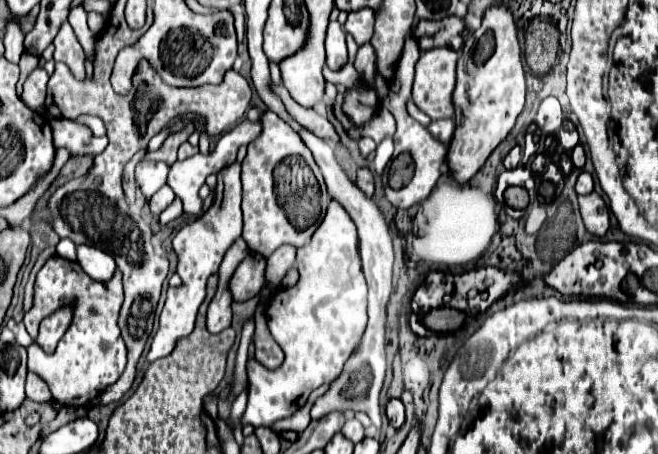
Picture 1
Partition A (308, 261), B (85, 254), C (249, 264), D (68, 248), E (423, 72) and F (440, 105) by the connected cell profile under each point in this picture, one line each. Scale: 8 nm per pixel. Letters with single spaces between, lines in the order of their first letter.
A
B
C
D
E F

